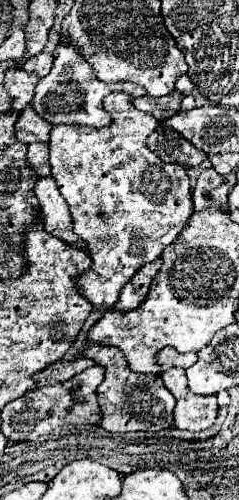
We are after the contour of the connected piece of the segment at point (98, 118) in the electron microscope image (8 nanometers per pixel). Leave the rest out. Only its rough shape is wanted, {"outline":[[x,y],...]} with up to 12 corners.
{"outline":[[73,47],[57,49],[31,107],[51,125],[107,127],[101,101],[137,83],[101,83]]}

